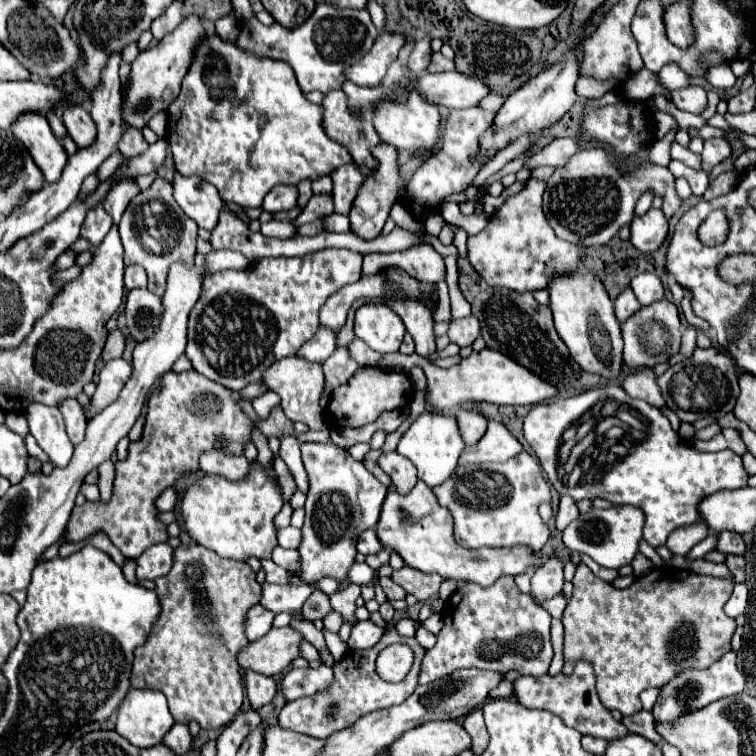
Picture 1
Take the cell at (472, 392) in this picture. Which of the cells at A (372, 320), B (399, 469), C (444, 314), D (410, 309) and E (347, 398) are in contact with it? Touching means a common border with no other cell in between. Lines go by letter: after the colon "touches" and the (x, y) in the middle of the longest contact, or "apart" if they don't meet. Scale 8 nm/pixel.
A: touches (390, 352)
B: apart
C: apart
D: touches (421, 355)
E: touches (391, 370)

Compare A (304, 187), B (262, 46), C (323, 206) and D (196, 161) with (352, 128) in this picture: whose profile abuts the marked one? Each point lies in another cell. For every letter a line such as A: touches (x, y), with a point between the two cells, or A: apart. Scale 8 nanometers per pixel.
A: apart
B: touches (332, 90)
C: apart
D: touches (331, 137)

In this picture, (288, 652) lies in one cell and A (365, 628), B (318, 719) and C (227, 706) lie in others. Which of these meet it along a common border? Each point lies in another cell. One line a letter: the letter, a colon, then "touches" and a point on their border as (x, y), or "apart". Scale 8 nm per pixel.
A: apart
B: apart
C: touches (236, 657)

